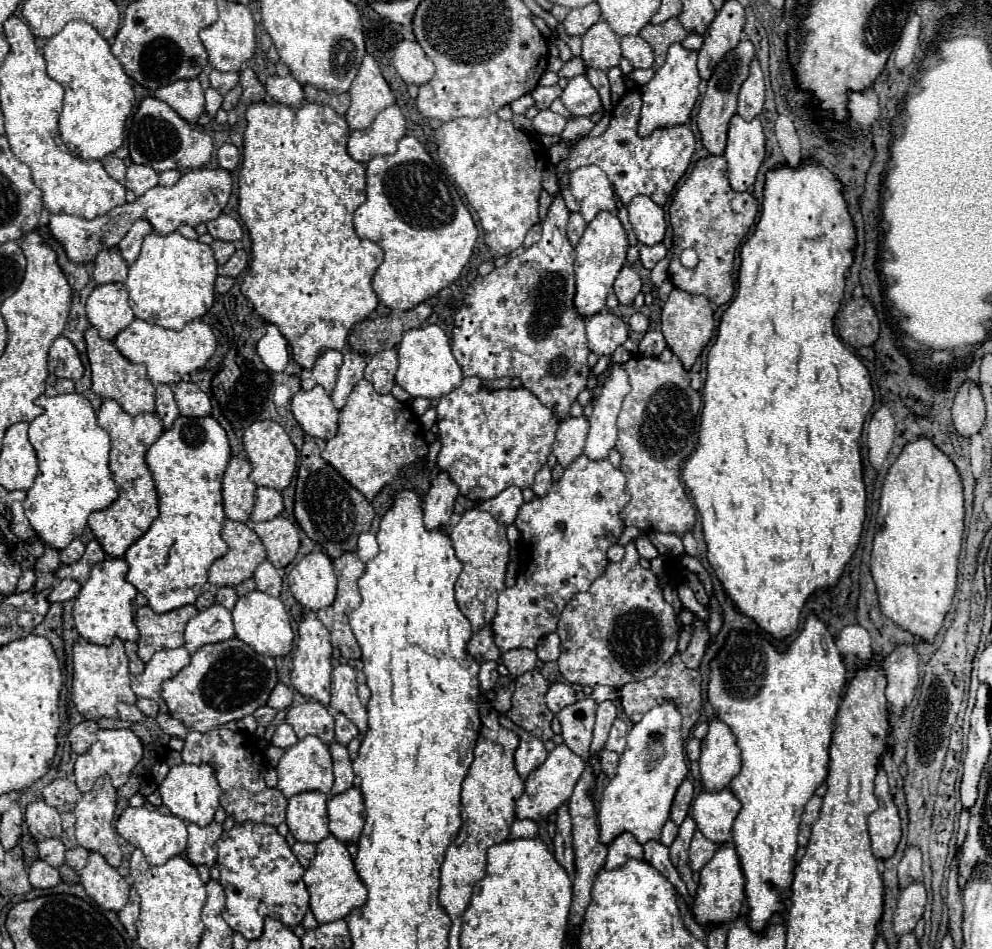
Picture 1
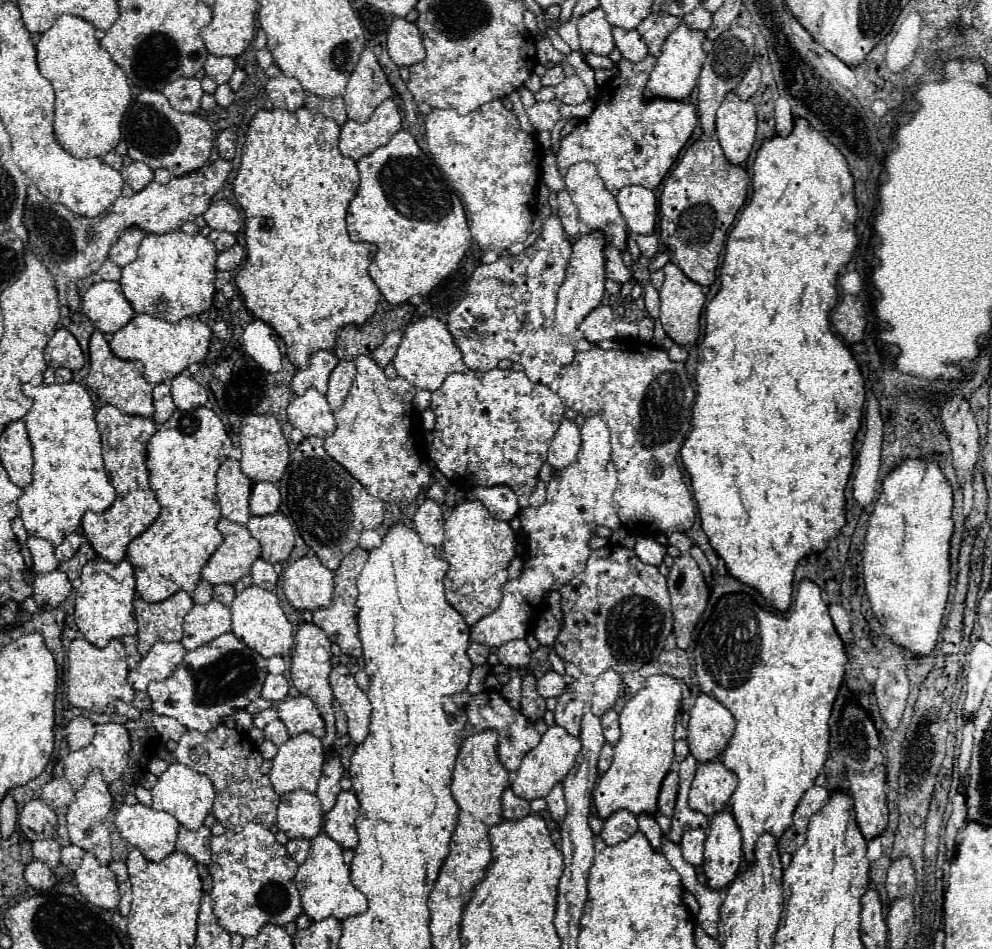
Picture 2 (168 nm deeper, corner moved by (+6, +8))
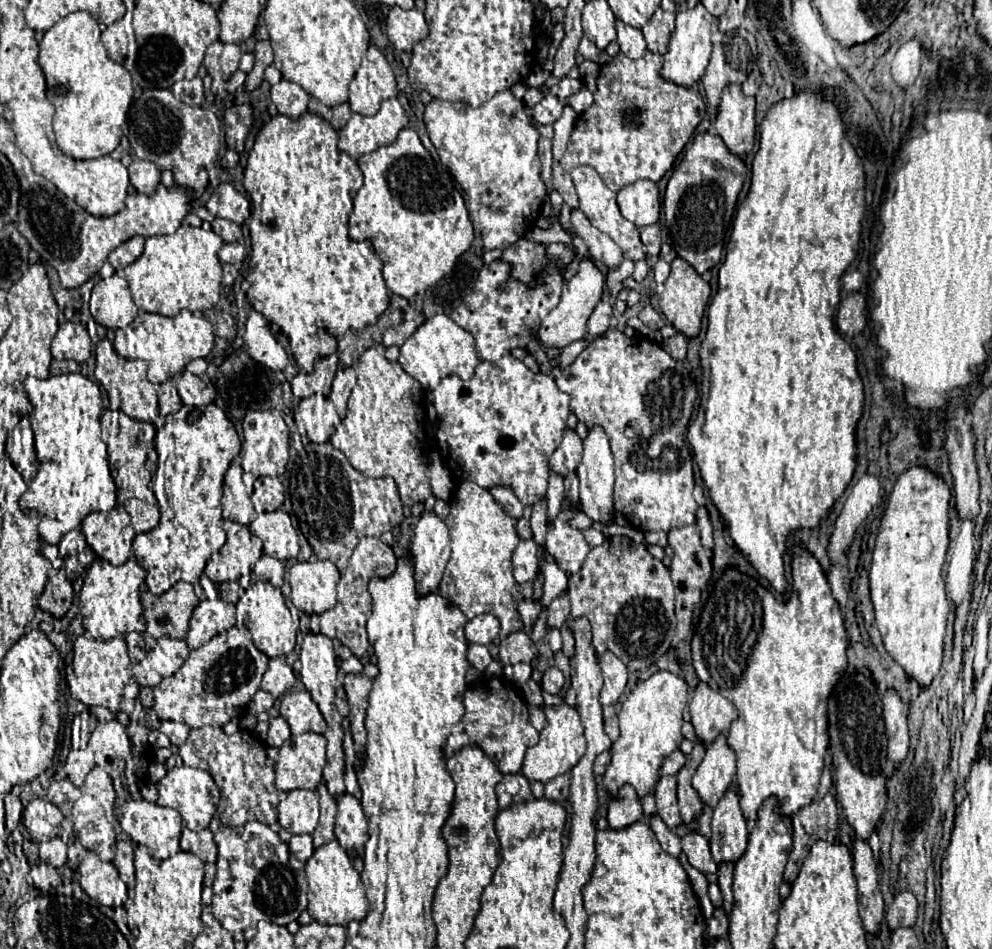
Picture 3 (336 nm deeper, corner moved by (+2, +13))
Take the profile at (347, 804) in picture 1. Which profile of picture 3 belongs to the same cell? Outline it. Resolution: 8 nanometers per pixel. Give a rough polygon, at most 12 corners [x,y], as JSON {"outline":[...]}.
{"outline":[[351,794],[337,800],[335,838],[357,856],[369,840],[367,820]]}

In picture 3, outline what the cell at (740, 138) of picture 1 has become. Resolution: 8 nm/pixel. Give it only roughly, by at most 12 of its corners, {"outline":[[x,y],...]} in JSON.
{"outline":[[727,84],[715,116],[733,154],[755,144],[755,98]]}

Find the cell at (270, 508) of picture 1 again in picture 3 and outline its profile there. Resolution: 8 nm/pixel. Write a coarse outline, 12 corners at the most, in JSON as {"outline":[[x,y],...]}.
{"outline":[[277,478],[255,480],[251,496],[255,512],[273,512],[285,500]]}

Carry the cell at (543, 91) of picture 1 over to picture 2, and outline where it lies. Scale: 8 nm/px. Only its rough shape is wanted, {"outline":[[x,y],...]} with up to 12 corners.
{"outline":[[551,67],[543,77],[543,87],[555,87],[563,81],[563,69]]}

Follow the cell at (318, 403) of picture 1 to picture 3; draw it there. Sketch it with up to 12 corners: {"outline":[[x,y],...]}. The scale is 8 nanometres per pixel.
{"outline":[[321,394],[303,398],[295,416],[307,438],[329,442],[341,418]]}

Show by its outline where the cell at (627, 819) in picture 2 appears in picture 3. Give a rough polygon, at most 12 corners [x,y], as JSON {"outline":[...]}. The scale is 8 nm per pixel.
{"outline":[[625,784],[609,800],[609,826],[641,820],[639,796]]}

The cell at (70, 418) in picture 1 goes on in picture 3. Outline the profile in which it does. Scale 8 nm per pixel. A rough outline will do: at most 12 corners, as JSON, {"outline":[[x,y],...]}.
{"outline":[[83,374],[27,378],[39,472],[23,494],[59,544],[117,488],[103,396]]}

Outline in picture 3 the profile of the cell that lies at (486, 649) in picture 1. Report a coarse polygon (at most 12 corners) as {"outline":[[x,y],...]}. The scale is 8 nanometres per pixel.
{"outline":[[469,644],[467,660],[483,672],[491,664],[487,646]]}

